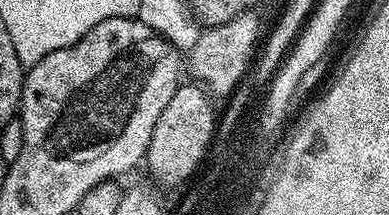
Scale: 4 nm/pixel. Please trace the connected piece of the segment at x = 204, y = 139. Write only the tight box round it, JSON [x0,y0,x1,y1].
[143,85,219,186]

